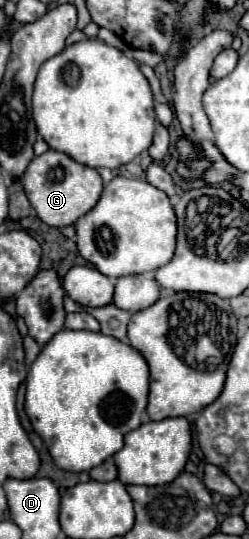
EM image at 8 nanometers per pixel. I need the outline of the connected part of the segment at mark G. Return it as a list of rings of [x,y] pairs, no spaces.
[[[46,151],[40,157],[34,157],[28,169],[22,175],[24,191],[30,199],[38,217],[50,227],[66,227],[74,225],[84,213],[88,213],[102,193],[102,179],[96,169],[90,169],[82,163],[76,163],[66,153]]]

